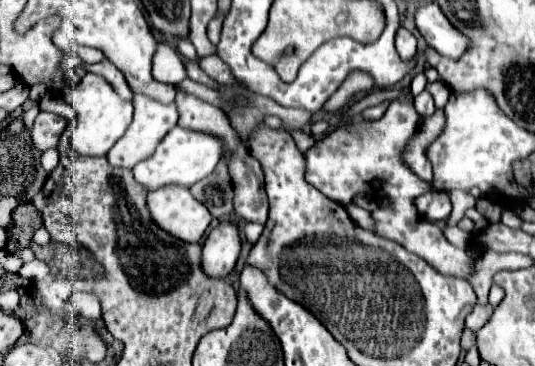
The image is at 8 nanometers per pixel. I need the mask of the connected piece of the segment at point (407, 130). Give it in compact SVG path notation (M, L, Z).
M404 96L390 104L380 120L350 120L338 126L326 138L318 140L306 150L306 180L318 188L324 196L348 204L356 194L366 194L370 198L388 198L388 206L378 206L372 212L376 220L376 234L402 244L408 252L422 256L440 274L468 278L474 274L474 258L464 250L452 246L438 224L422 218L414 206L414 200L432 190L430 182L418 178L402 160L402 154L416 134L418 114L412 106L412 96Z

